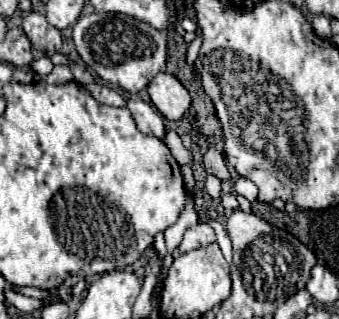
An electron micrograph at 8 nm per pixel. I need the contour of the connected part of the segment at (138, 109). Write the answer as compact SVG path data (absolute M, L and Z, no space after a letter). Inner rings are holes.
M139 99L127 100L128 110L132 112L136 126L140 132L144 134L152 134L156 138L164 138L166 136L166 126L164 126L164 118L160 116L160 112L154 110L154 106L146 104Z

